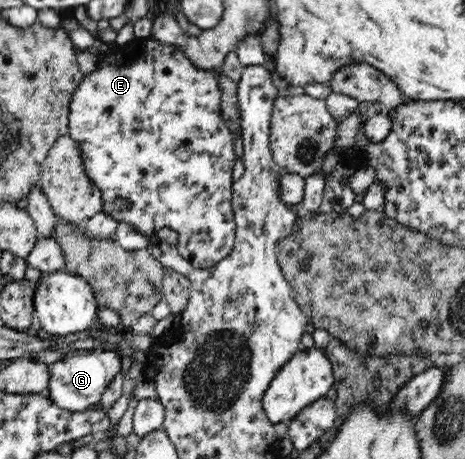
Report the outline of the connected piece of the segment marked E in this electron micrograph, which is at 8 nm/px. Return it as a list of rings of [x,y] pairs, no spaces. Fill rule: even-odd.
[[[135,38],[125,45],[115,43],[114,47],[98,54],[97,68],[84,75],[82,82],[73,92],[69,106],[69,134],[76,140],[78,149],[82,151],[82,165],[86,168],[86,176],[100,191],[103,212],[117,222],[131,224],[138,232],[152,236],[161,228],[171,228],[178,233],[178,250],[184,260],[187,260],[193,270],[208,270],[218,264],[227,254],[230,254],[235,241],[237,224],[234,221],[231,187],[233,166],[237,160],[234,152],[233,134],[221,117],[221,88],[218,86],[218,73],[212,70],[202,70],[192,64],[192,61],[180,51],[180,47],[162,43],[154,38]],[[120,198],[131,204],[126,211],[118,211],[112,202]]]

